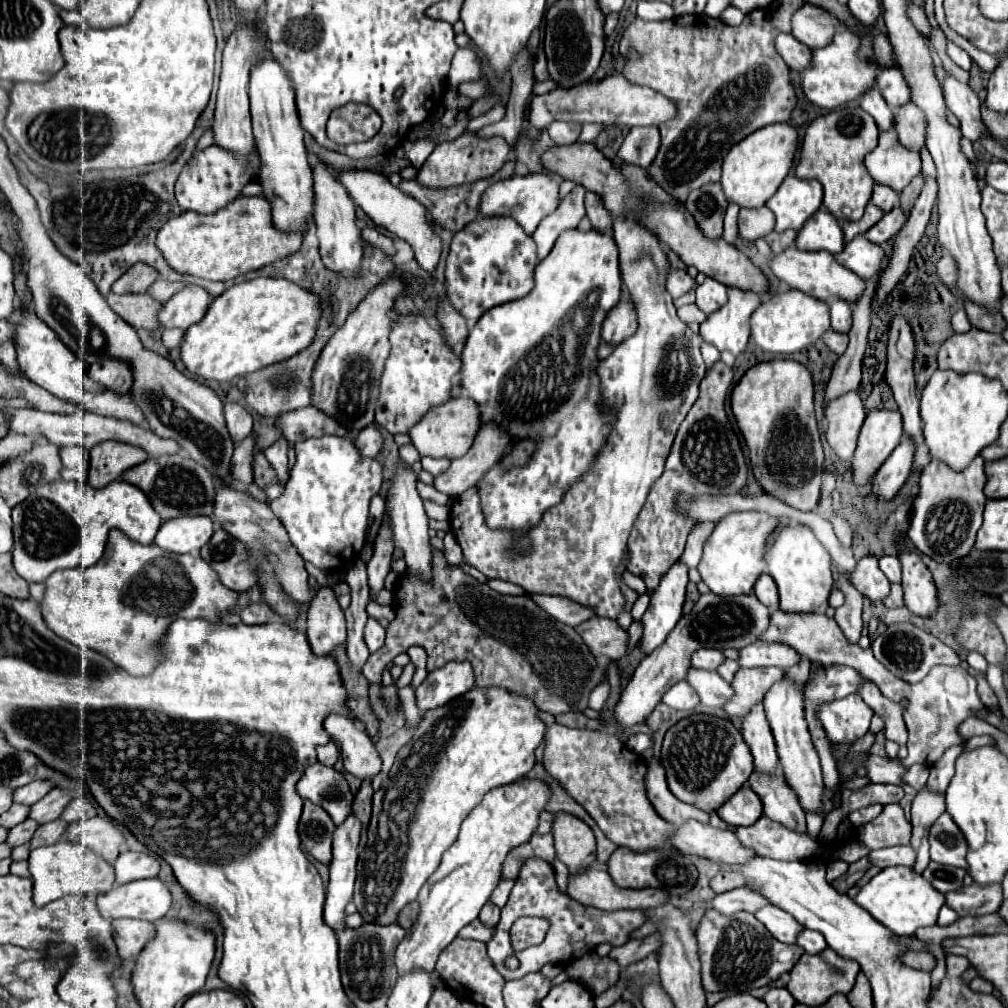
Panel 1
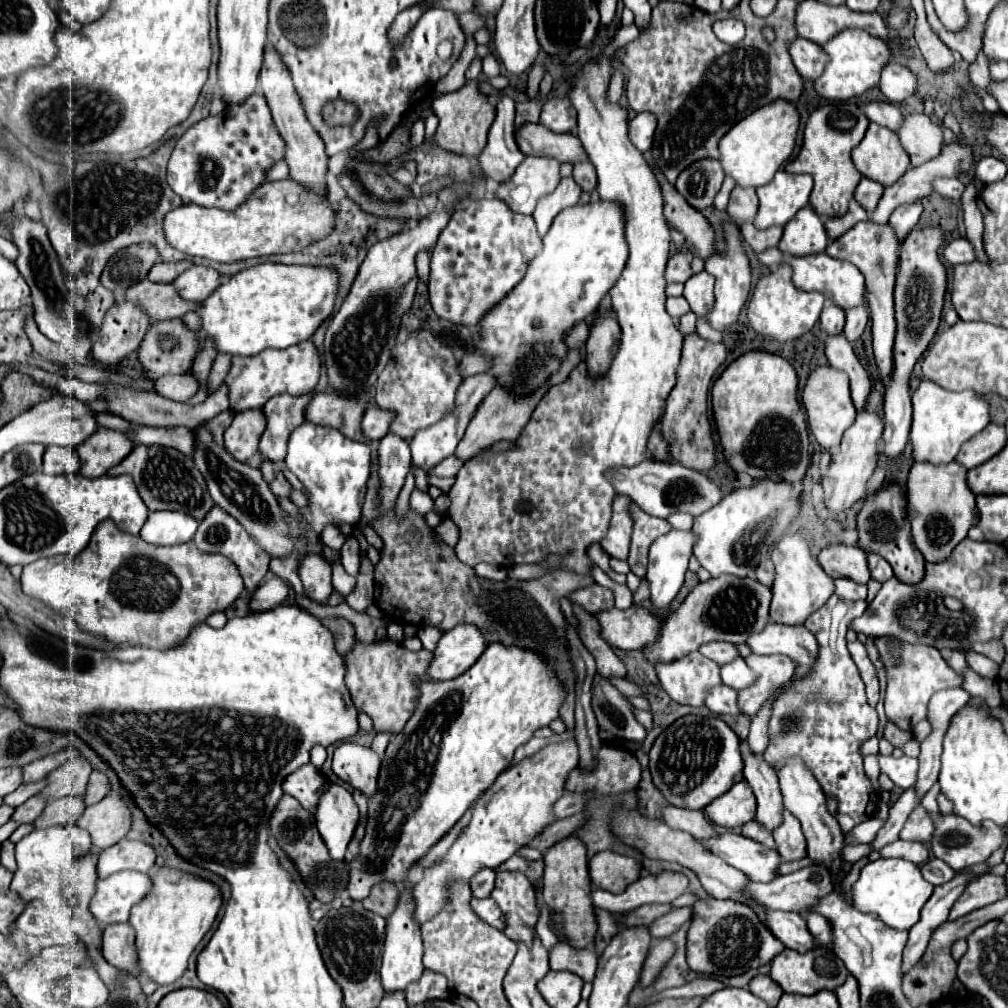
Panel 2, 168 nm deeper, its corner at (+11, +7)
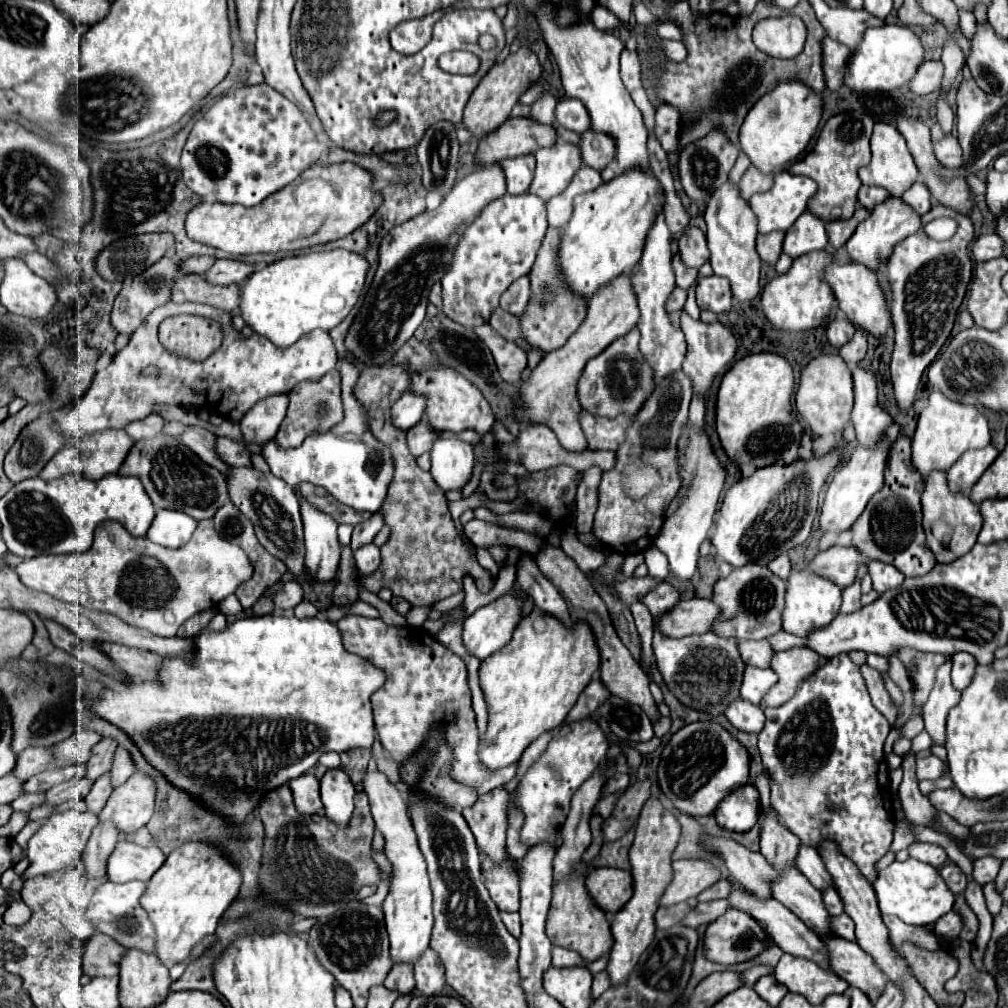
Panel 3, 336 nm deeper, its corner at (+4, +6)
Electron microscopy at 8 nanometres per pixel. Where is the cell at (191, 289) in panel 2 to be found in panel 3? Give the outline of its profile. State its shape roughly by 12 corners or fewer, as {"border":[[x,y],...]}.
{"border":[[219,259],[207,273],[215,285],[243,283],[255,265]]}

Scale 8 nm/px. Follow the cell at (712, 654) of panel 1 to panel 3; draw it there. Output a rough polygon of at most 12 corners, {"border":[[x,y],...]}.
{"border":[[767,639],[741,641],[739,651],[751,665],[771,667],[775,653]]}

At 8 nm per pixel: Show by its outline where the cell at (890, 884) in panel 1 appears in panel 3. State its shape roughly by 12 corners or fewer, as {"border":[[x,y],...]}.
{"border":[[893,861],[873,885],[883,915],[929,925],[953,909],[939,869]]}

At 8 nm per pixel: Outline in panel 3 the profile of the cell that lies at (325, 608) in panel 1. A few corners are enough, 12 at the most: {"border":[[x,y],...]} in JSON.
{"border":[[299,505],[307,569],[315,581],[335,577],[341,555],[333,517]]}

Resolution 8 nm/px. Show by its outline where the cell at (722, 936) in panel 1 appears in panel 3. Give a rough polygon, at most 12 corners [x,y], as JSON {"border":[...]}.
{"border":[[729,909],[709,923],[705,957],[737,965],[765,949],[763,927]]}

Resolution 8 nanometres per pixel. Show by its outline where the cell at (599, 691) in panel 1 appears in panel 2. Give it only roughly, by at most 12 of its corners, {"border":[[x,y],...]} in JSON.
{"border":[[608,678],[624,696],[638,696],[638,686],[624,678]]}

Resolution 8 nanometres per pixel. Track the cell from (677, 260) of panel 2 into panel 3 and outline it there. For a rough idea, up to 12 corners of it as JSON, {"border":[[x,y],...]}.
{"border":[[687,227],[679,237],[685,265],[699,269],[709,261],[705,233]]}

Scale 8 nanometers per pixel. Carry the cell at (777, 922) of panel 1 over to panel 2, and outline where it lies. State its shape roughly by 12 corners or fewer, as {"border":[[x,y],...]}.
{"border":[[766,910],[770,932],[798,952],[814,948],[802,914]]}

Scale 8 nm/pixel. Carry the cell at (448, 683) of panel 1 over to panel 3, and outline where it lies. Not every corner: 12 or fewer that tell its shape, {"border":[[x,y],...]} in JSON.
{"border":[[505,593],[465,619],[463,643],[483,661],[509,641],[521,601]]}

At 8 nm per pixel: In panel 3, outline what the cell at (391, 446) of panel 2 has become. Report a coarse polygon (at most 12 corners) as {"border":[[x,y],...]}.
{"border":[[417,423],[407,431],[411,453],[417,457],[433,447],[439,435]]}

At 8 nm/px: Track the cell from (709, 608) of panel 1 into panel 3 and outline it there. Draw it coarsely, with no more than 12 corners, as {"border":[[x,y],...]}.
{"border":[[761,565],[715,583],[723,637],[781,629],[785,581]]}

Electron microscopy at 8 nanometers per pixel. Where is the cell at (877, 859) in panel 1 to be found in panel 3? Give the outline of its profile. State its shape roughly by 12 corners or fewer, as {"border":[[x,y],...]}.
{"border":[[913,843],[911,857],[937,869],[949,861],[945,849],[933,843]]}

